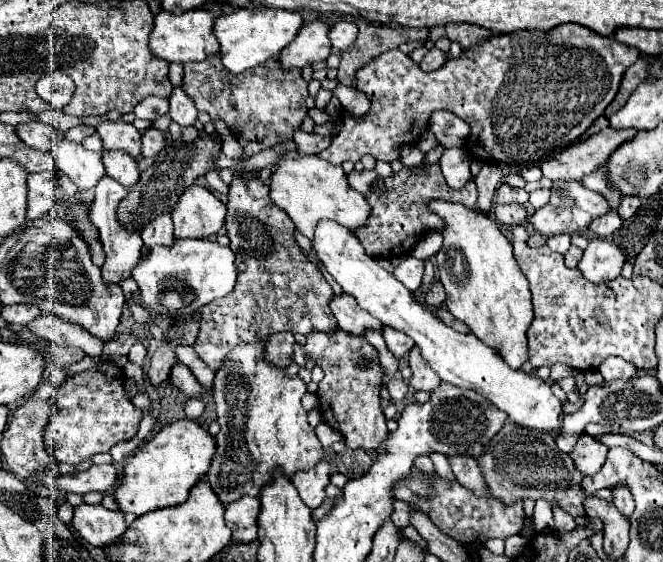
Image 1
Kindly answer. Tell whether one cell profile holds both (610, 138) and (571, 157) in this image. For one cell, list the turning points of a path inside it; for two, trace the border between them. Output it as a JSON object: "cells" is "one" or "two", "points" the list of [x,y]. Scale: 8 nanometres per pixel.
{"cells":"one","points":[[590,149]]}

